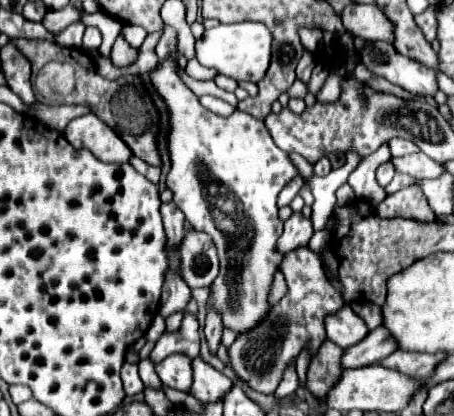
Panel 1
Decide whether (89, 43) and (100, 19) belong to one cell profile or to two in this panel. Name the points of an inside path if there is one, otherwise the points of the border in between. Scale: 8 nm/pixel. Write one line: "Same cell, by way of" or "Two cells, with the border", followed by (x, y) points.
Two cells, with the border (87, 27), (93, 26), (94, 28), (98, 28), (102, 34), (103, 42), (98, 51)

